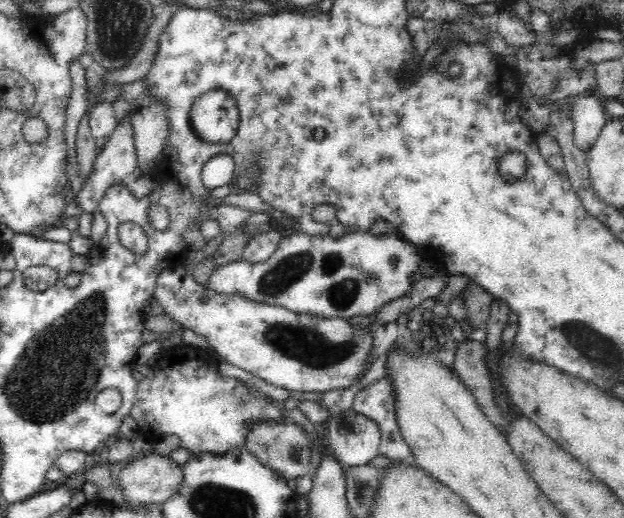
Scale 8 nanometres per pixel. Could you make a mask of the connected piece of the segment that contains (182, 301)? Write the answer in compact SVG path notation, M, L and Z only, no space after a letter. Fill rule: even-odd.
M182 267L159 271L159 275L157 275L157 279L155 279L154 296L159 299L159 303L161 307L163 307L164 313L169 314L174 318L179 329L191 329L197 333L197 335L205 337L210 343L210 350L216 352L220 356L220 361L237 366L248 374L258 377L275 387L288 390L289 392L322 393L329 390L348 388L351 385L354 385L356 377L364 371L362 363L369 355L369 352L371 352L371 332L365 327L350 325L345 318L327 319L309 314L295 314L291 312L291 310L287 310L281 306L265 305L259 302L249 301L247 298L237 294L227 296L219 294L212 289L203 290L199 284L195 283L195 278L193 278L192 274L184 271Z

